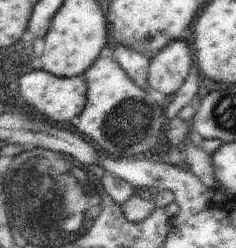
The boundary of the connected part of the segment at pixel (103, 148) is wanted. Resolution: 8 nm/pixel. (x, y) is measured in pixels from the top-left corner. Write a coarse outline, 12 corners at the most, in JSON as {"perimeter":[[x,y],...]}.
{"perimeter":[[114,58],[85,71],[77,123],[99,151],[132,158],[164,141],[161,105]]}

